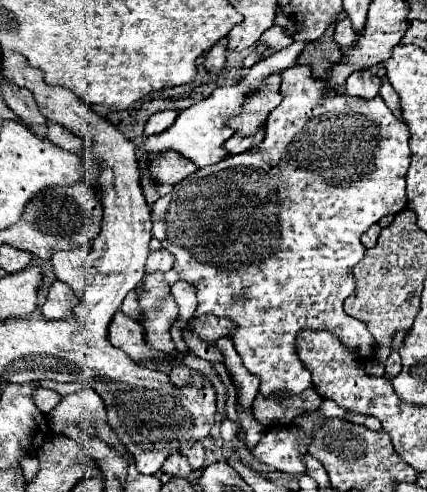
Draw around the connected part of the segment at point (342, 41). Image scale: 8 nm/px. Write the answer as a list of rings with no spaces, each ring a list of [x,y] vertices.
[[[345,17],[343,21],[337,23],[337,29],[335,29],[335,41],[341,45],[341,49],[349,49],[349,47],[357,41],[357,33],[353,33],[353,27],[351,27],[349,17]]]

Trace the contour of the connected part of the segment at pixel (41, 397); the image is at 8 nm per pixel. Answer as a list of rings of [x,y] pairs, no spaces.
[[[37,387],[37,389],[33,391],[33,399],[35,399],[35,405],[39,407],[39,411],[47,415],[47,413],[61,401],[61,395],[55,393],[55,391],[51,391],[51,389]]]

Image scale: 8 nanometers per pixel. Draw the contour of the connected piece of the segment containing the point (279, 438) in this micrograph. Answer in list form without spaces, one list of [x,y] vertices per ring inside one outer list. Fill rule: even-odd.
[[[273,427],[253,447],[251,455],[275,471],[299,475],[305,473],[305,463],[301,461],[305,449],[307,437],[301,433],[301,429],[299,433],[293,433],[289,427]]]

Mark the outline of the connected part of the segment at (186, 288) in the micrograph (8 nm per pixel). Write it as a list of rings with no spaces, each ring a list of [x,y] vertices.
[[[177,281],[171,287],[171,293],[173,293],[175,301],[179,303],[179,319],[183,323],[187,323],[197,309],[197,287],[187,281]]]

